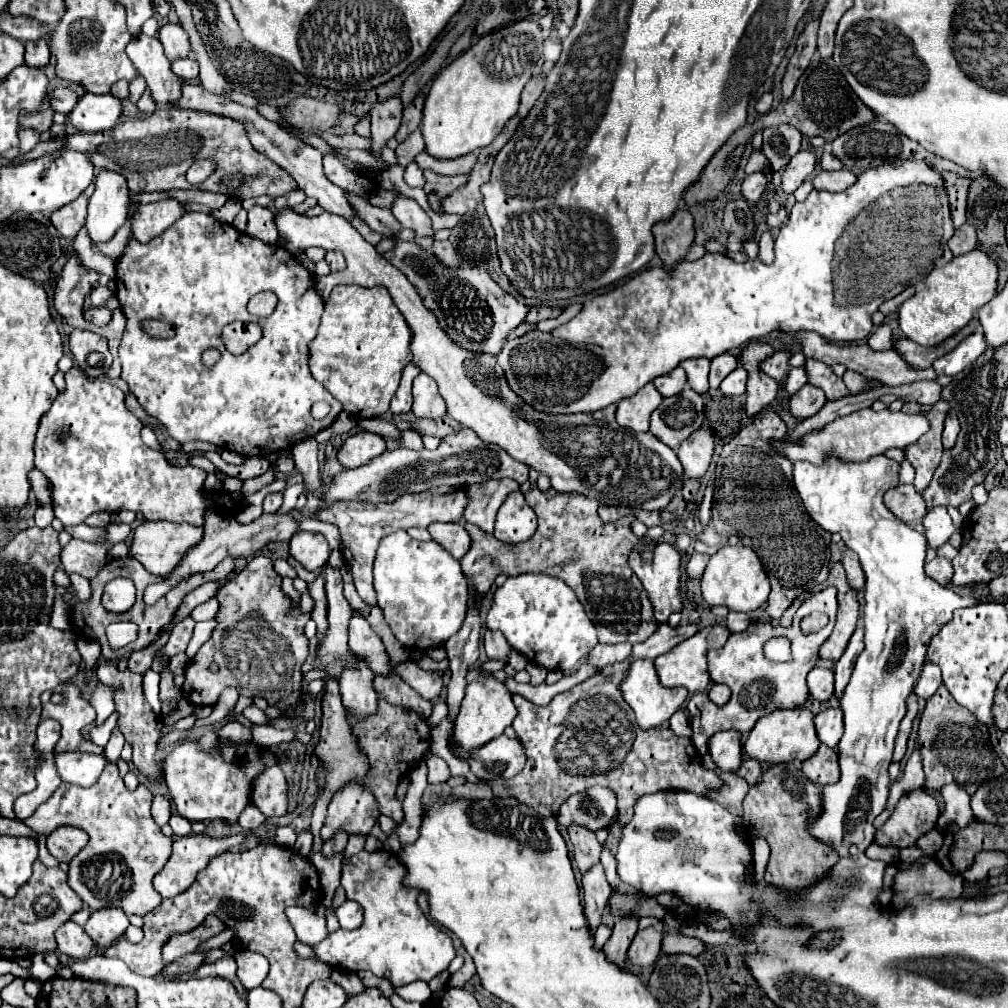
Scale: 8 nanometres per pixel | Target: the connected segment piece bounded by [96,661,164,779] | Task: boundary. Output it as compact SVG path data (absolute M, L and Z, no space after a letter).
M102 661L98 667L96 667L96 677L98 681L106 683L106 685L112 685L112 687L118 687L114 699L116 699L116 711L120 713L120 719L118 719L118 729L122 731L122 735L126 737L126 743L132 745L134 749L134 759L132 763L140 769L142 777L146 779L154 779L158 775L158 765L154 763L154 753L156 753L156 743L160 739L160 731L162 731L162 721L160 721L160 715L156 715L152 711L152 707L148 705L148 701L144 699L142 695L142 679L143 674L133 673L126 669L120 671L116 662Z

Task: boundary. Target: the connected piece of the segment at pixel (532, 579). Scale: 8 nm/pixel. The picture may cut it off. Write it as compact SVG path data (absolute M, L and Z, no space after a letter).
M546 573L508 577L494 593L486 627L490 631L502 631L518 653L546 669L574 669L598 643L596 629L576 593L564 581Z

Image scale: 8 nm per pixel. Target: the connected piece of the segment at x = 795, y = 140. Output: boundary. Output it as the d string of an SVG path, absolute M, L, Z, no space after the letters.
M792 125L768 127L762 133L764 133L762 153L768 157L770 169L774 173L782 171L790 163L790 159L800 151L802 133Z

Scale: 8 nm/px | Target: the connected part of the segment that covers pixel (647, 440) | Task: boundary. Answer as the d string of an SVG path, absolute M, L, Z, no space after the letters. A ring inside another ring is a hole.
M292 209L276 211L276 227L286 241L290 253L298 253L308 247L322 247L326 251L342 251L346 269L326 276L318 276L317 289L326 302L332 289L340 284L360 287L382 285L388 289L392 301L408 321L412 331L410 349L414 363L428 373L440 387L440 395L448 405L448 413L464 427L470 427L486 443L494 443L506 449L514 459L526 463L538 473L548 475L552 487L560 493L582 493L596 497L602 505L630 505L632 509L658 511L680 491L684 473L676 453L658 441L652 433L636 433L616 423L596 421L592 413L552 415L538 409L530 409L508 385L502 367L494 355L472 353L460 349L442 333L436 317L422 305L416 289L410 281L394 269L362 235L344 219L334 213L322 213L318 217L298 215ZM602 447L602 451L600 451ZM618 447L618 467L606 467L608 449Z

